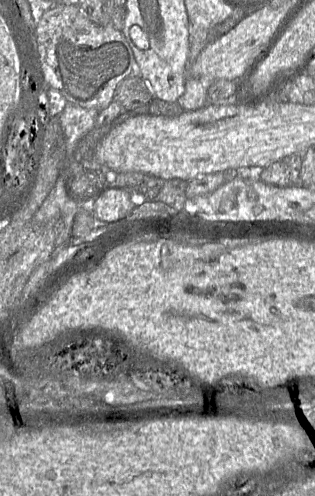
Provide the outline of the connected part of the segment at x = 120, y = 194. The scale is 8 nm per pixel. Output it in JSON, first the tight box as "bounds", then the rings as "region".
{"bounds":[93,188,134,222],"region":[[[106,188],[93,197],[93,212],[105,222],[125,220],[134,207],[129,190],[123,188]]]}

